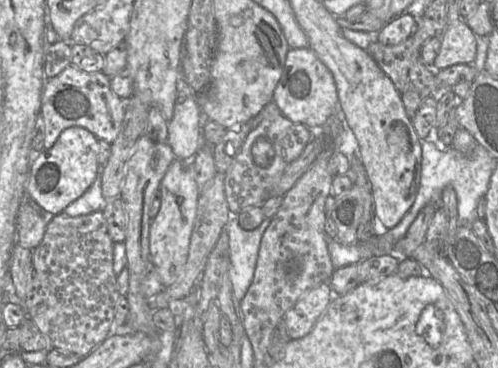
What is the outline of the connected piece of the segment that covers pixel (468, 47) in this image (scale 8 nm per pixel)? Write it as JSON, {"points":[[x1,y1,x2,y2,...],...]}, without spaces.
{"points":[[462,18,447,25,433,67,445,69,456,64,473,64,477,51,475,36]]}

